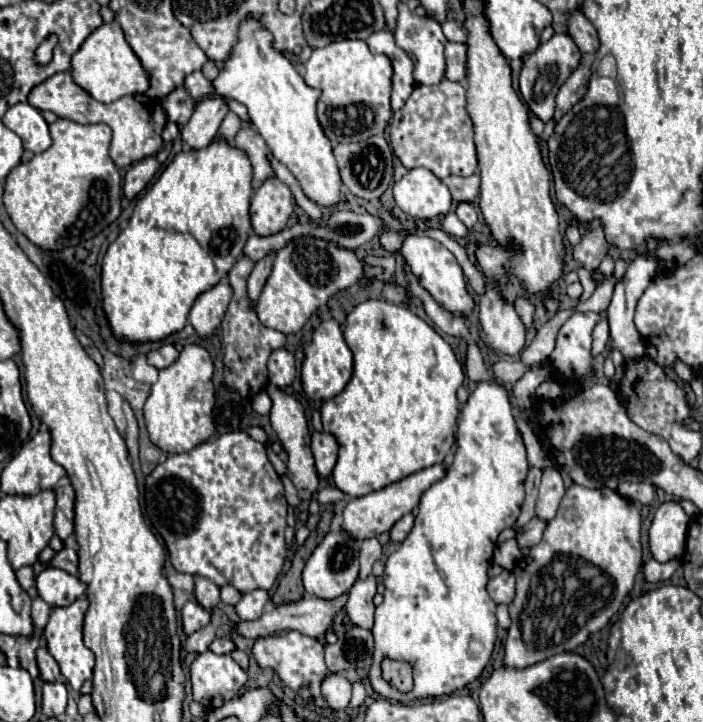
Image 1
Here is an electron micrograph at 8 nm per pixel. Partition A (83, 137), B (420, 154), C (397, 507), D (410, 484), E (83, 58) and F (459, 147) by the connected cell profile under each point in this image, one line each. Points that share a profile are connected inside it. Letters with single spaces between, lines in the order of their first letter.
A
B F
C D
E

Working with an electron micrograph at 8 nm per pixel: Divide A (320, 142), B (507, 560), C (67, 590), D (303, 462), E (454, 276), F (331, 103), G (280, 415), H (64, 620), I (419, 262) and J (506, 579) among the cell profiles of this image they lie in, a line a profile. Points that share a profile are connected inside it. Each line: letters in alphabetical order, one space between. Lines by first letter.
A
B
C
D G
E I
F
H
J

